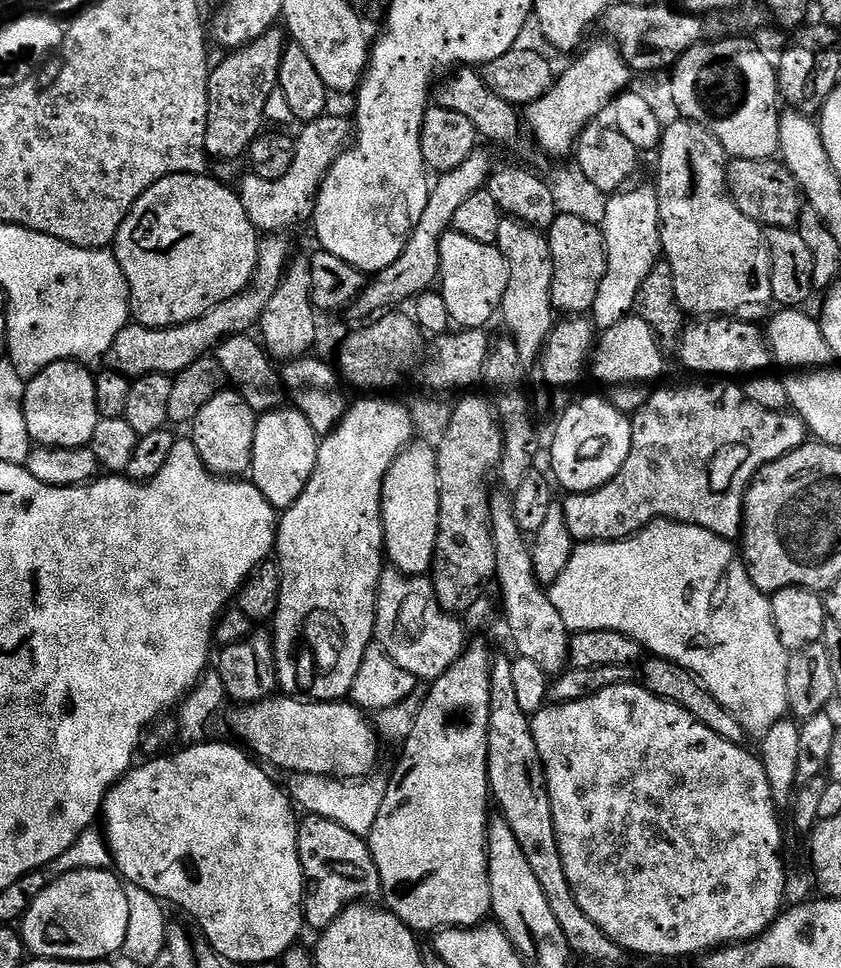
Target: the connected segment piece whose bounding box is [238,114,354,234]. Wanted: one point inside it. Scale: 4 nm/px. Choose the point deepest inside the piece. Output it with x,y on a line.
283,202

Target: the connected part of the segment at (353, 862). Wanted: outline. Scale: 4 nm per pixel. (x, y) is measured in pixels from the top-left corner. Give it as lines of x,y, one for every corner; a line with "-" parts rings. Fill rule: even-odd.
315,814
303,821
300,833
300,855
306,869
306,880
310,885
310,903
306,908
306,924
309,929
327,928
342,910
351,904
367,901
381,891
380,871
372,854
369,841
359,832
327,820

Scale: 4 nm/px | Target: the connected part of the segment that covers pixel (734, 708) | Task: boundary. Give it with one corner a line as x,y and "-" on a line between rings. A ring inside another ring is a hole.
665,518
652,521
641,532
635,532
633,536
627,536
624,540
593,540
591,542
577,543
566,570
562,570
562,578
556,580
550,595
554,606
558,606
558,610
564,615
564,621
566,621
573,633
614,630
615,632
635,635
646,642
648,640
653,650
656,651
653,653
657,657
673,661
685,668
692,666
690,665
692,662
692,648
701,648
704,651
705,664
704,676
702,675
703,683
716,698
727,705
731,712
744,714
748,704
753,704
760,711
761,718
768,720
767,722
775,722
789,715
790,681
788,679
788,658
790,650
780,637
780,630
776,626
776,619
772,613
771,599
756,587
747,563
738,555
737,545
733,541
725,540
724,537
710,531
709,528
700,528
697,524
688,524
682,520

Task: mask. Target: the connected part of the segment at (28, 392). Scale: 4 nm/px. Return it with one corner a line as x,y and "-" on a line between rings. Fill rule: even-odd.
75,359
59,360
49,368
41,368
27,381
24,389
24,417
33,441
40,446
55,448
80,448
92,444
94,434
102,419
96,397
97,377
87,368
87,363

